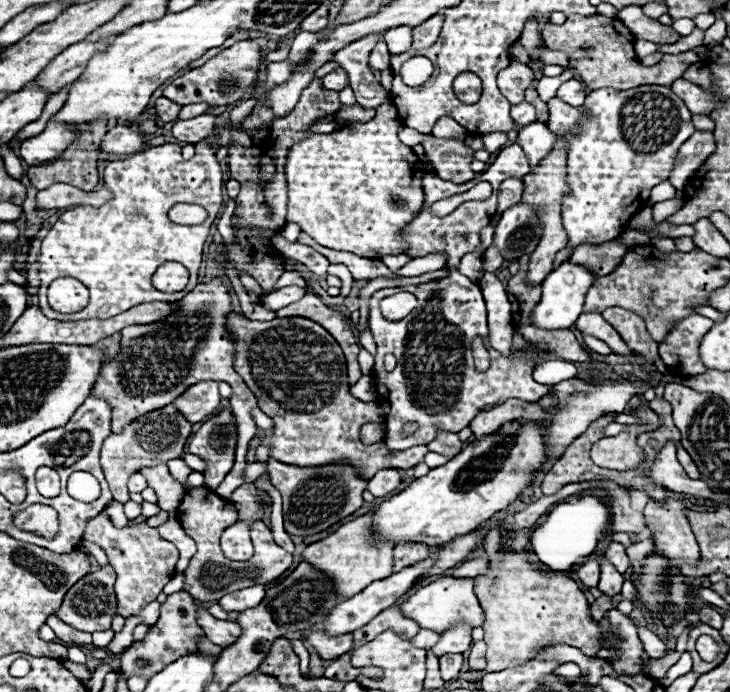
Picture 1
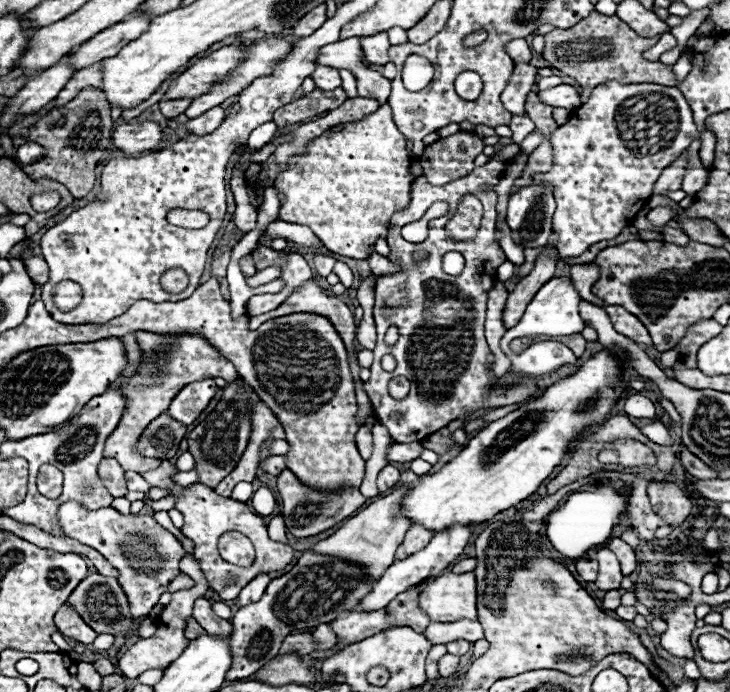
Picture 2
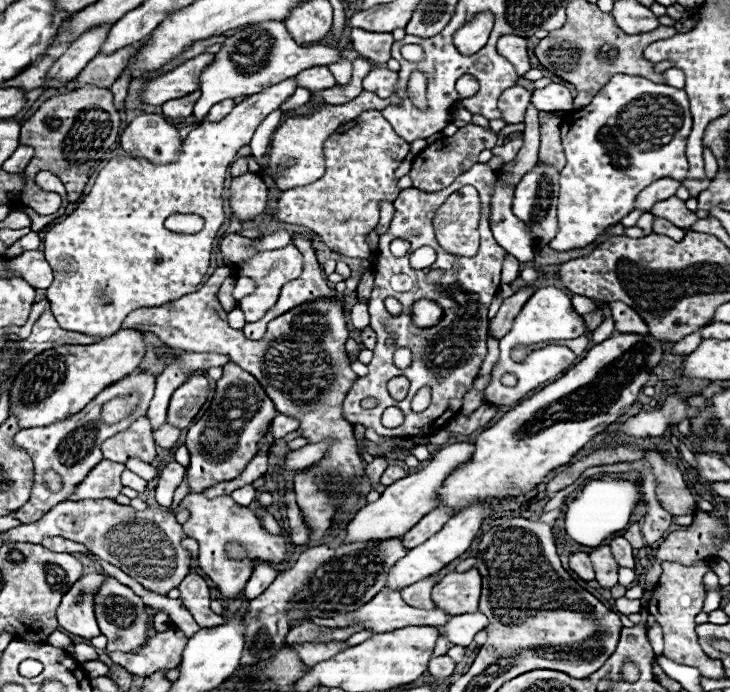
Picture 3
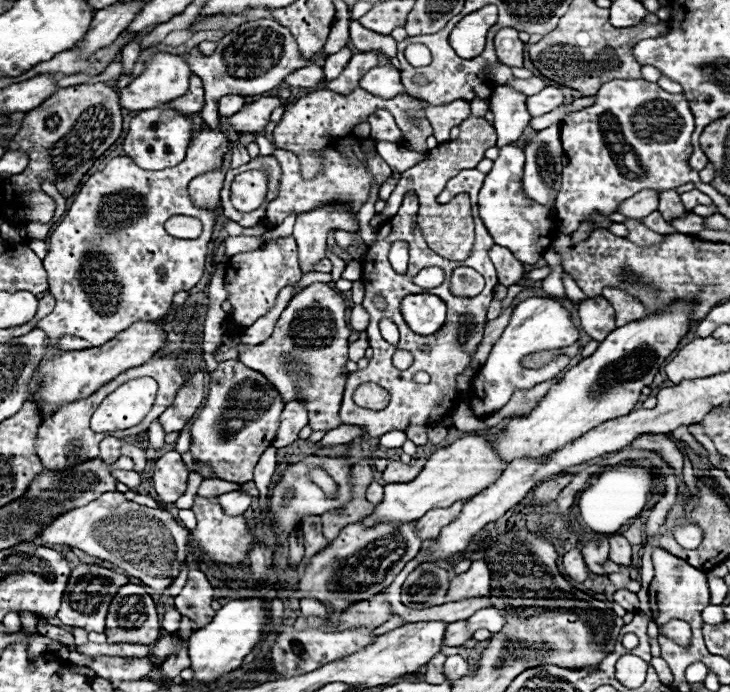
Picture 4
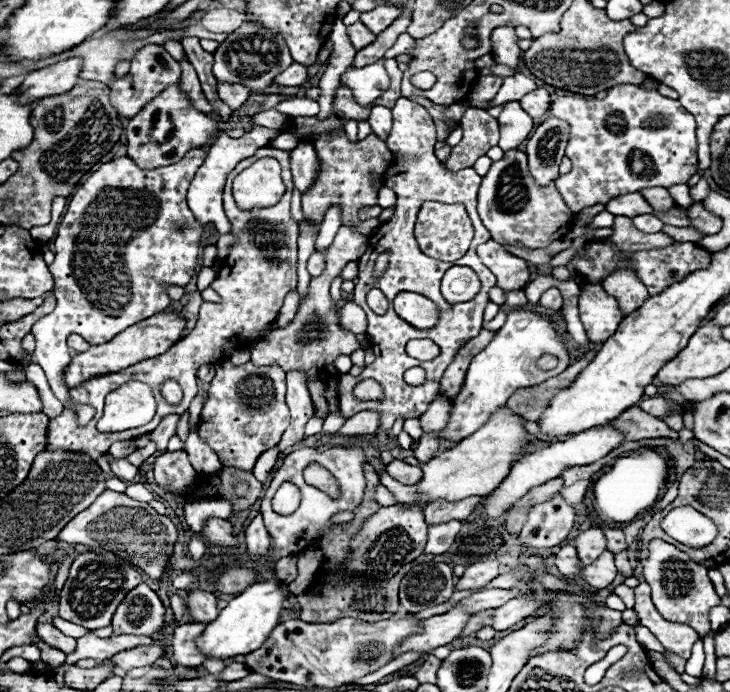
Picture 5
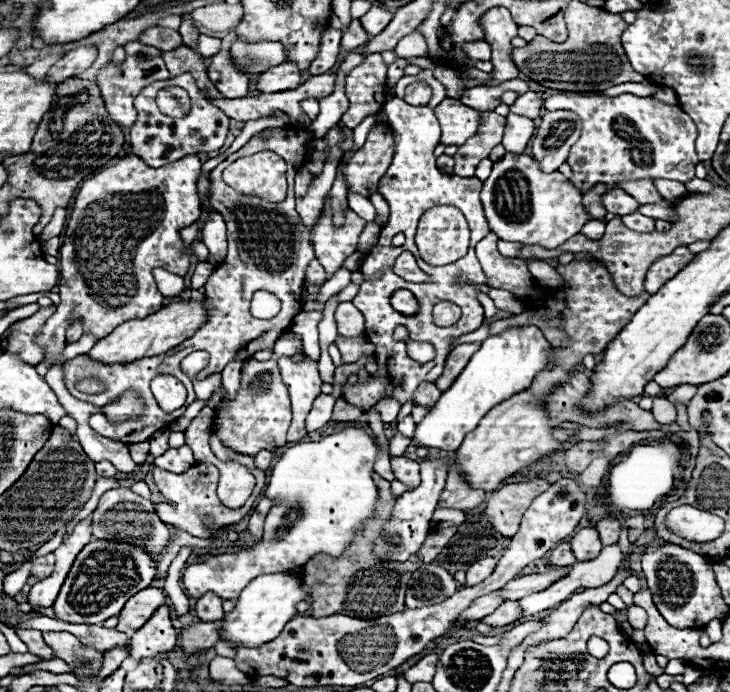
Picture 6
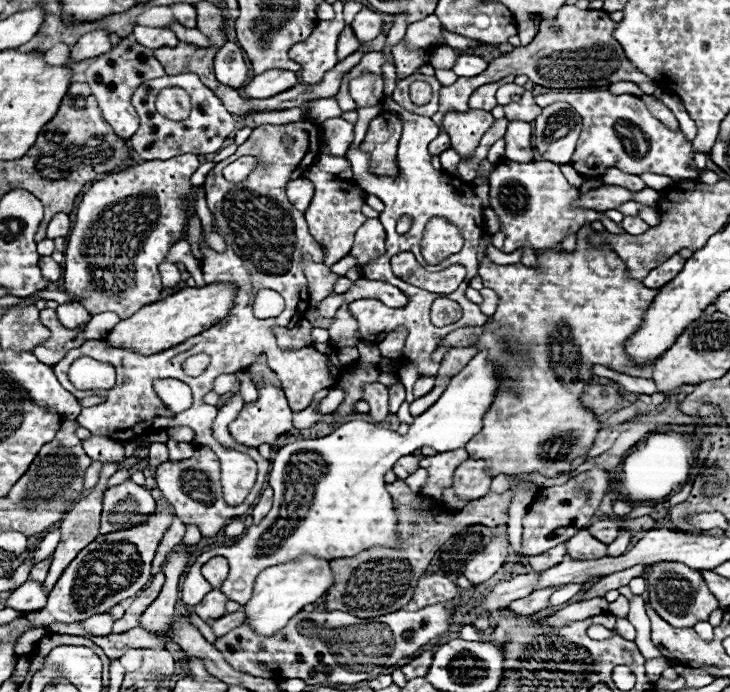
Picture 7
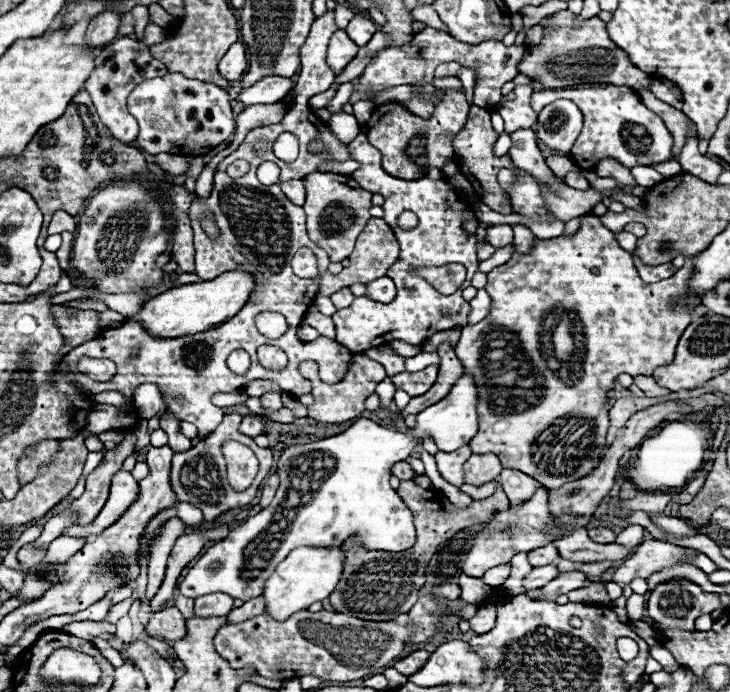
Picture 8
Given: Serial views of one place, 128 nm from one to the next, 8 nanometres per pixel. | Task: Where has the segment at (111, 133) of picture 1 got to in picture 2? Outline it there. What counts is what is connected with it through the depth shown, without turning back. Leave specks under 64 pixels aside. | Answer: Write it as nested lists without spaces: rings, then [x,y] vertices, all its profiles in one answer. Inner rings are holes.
[[[134,122],[134,124],[120,124],[112,134],[114,148],[126,154],[138,154],[146,150],[158,150],[162,142],[162,130],[156,122]]]

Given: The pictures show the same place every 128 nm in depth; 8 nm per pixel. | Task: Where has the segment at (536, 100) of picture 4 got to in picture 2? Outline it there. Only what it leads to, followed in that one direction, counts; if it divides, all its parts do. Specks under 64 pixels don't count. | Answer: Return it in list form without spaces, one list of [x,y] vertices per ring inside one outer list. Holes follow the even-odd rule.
[[[560,84],[550,90],[538,92],[538,96],[548,106],[560,106],[560,108],[568,108],[568,110],[576,110],[582,104],[578,90],[570,84]]]

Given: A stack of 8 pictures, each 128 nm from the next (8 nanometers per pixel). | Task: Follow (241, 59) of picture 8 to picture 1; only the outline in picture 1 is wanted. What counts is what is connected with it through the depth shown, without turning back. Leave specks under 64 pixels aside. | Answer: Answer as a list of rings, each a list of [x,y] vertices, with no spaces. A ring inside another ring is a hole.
[[[202,114],[202,116],[196,116],[192,120],[176,120],[172,126],[172,136],[186,142],[186,144],[200,142],[214,132],[214,128],[216,128],[214,118],[216,116]]]

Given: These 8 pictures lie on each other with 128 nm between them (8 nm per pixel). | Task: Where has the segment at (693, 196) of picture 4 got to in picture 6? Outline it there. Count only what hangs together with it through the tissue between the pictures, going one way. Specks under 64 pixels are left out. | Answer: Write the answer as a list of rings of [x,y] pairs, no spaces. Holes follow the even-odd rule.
[[[656,180],[654,182],[656,188],[662,192],[662,198],[668,202],[678,202],[680,198],[684,198],[688,192],[684,188],[684,184],[680,182],[670,182],[670,180]]]

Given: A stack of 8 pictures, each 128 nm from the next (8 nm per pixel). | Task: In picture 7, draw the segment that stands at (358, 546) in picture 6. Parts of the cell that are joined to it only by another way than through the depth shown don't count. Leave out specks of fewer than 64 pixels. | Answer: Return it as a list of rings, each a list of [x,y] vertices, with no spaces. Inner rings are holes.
[[[396,480],[392,484],[386,484],[386,490],[394,500],[396,510],[402,510],[400,532],[402,532],[404,546],[388,548],[388,552],[360,552],[352,558],[332,560],[330,570],[334,574],[334,584],[324,594],[326,610],[344,610],[358,618],[376,618],[380,614],[400,610],[410,602],[412,588],[416,588],[418,576],[426,572],[426,568],[430,566],[430,560],[440,550],[440,546],[448,538],[458,534],[462,528],[472,524],[482,524],[490,528],[508,524],[508,504],[512,504],[512,496],[514,496],[512,490],[506,490],[502,494],[492,492],[480,500],[468,502],[466,508],[462,508],[462,512],[450,514],[448,510],[432,510],[428,516],[422,516],[418,512],[420,498],[416,492],[412,492],[406,486],[406,482]]]

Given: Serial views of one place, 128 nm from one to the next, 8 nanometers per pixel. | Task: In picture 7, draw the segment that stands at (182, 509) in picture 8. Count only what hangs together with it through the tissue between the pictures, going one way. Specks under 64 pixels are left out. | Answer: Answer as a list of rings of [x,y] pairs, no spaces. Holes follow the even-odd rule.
[[[186,526],[186,536],[182,540],[182,546],[184,548],[190,548],[190,546],[196,546],[200,542],[200,530],[196,526]]]

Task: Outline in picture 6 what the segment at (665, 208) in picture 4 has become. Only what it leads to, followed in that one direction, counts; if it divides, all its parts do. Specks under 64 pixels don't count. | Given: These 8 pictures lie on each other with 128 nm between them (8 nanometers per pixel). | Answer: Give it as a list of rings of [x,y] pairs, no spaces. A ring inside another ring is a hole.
[[[636,180],[636,182],[626,182],[618,184],[618,188],[626,190],[630,196],[634,196],[640,204],[656,204],[662,200],[660,192],[656,190],[652,180]]]

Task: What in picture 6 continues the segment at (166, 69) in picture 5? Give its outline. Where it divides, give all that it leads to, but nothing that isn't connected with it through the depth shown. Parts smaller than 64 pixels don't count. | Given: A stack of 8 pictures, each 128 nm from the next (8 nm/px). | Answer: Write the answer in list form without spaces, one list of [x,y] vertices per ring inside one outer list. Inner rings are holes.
[[[130,42],[128,46],[124,46],[126,50],[126,60],[120,66],[114,66],[112,62],[106,64],[100,72],[98,72],[98,80],[96,84],[100,86],[100,92],[104,96],[104,104],[108,108],[108,114],[112,116],[112,120],[124,128],[130,128],[136,120],[136,108],[134,108],[134,98],[140,94],[142,88],[146,88],[152,82],[158,80],[168,80],[170,72],[164,66],[162,60],[162,52],[154,46],[146,46],[140,42]]]

